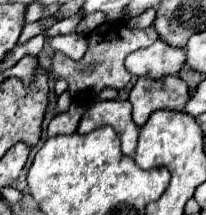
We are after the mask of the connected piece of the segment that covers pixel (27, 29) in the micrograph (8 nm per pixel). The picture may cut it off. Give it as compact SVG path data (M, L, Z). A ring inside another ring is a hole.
M43 21L43 23L27 23L27 25L23 27L23 33L21 33L21 37L19 37L17 45L27 43L31 37L39 35L39 33L41 33L43 29L47 29L47 27L51 27L51 23L49 23L49 21Z

